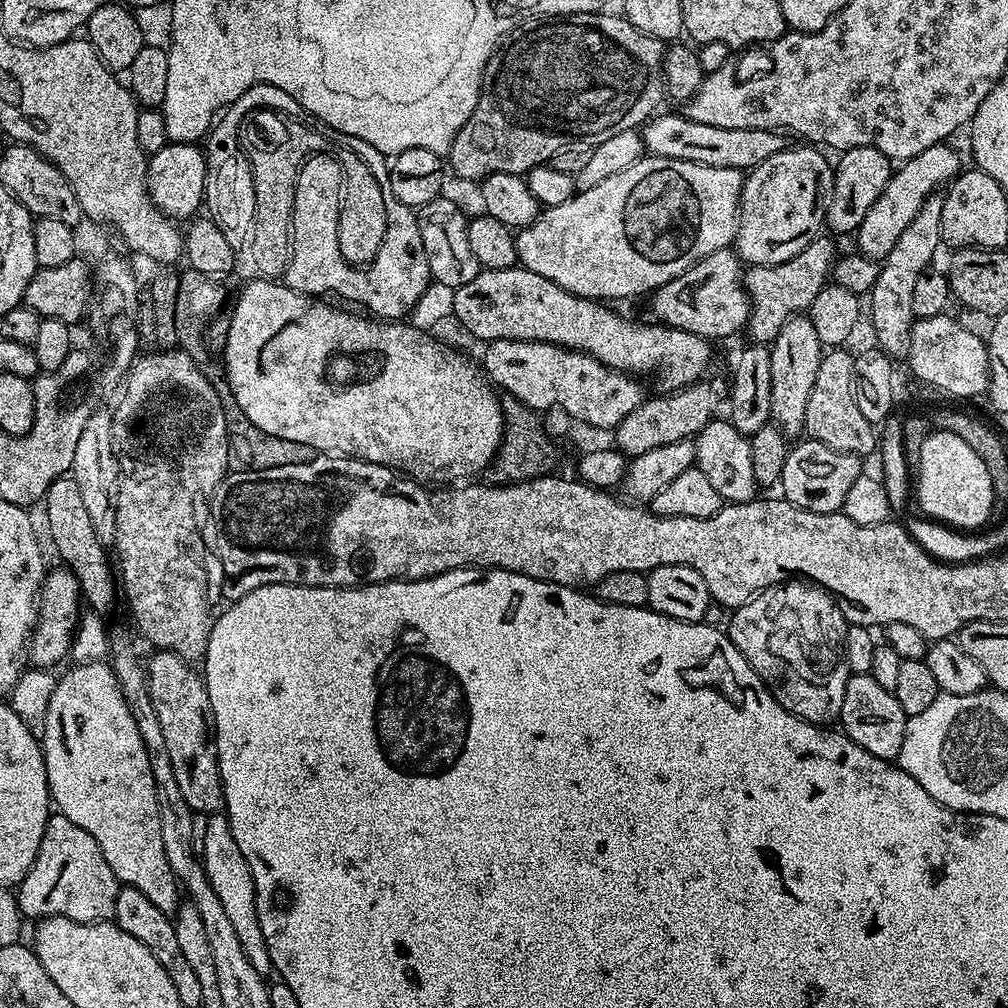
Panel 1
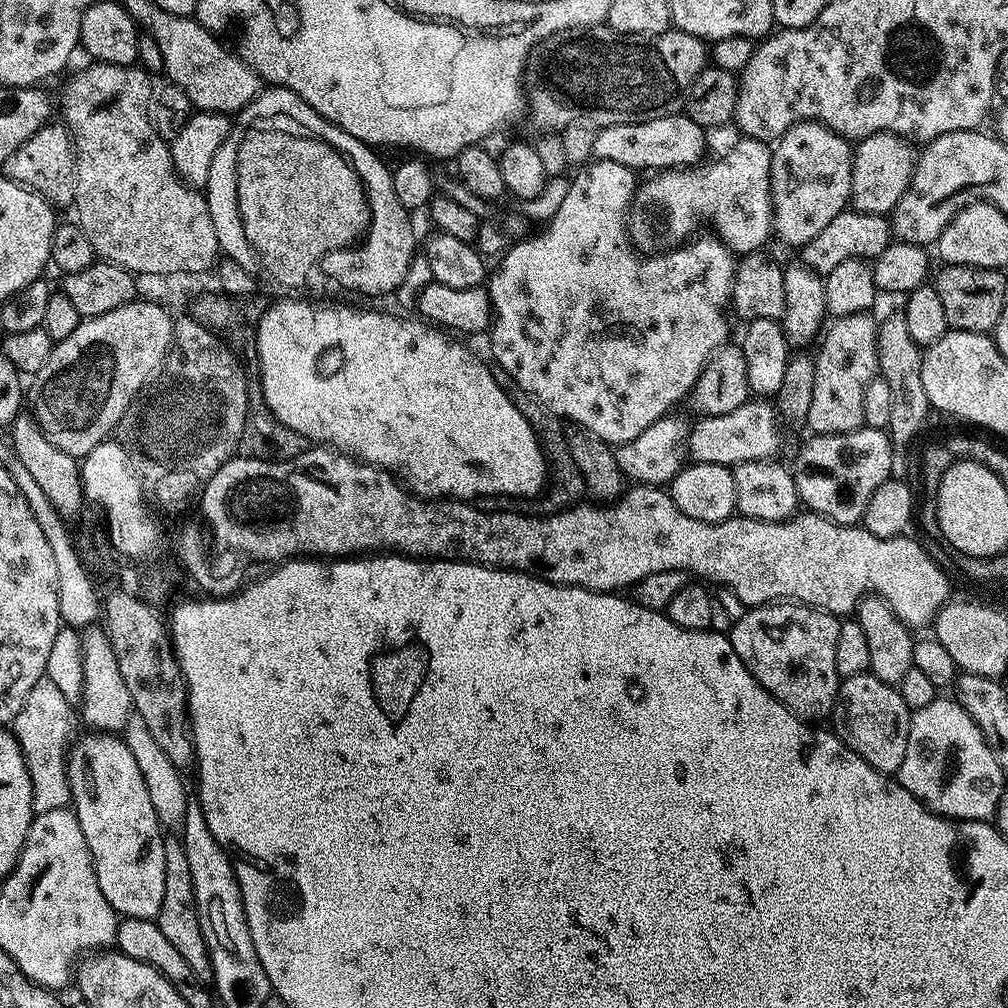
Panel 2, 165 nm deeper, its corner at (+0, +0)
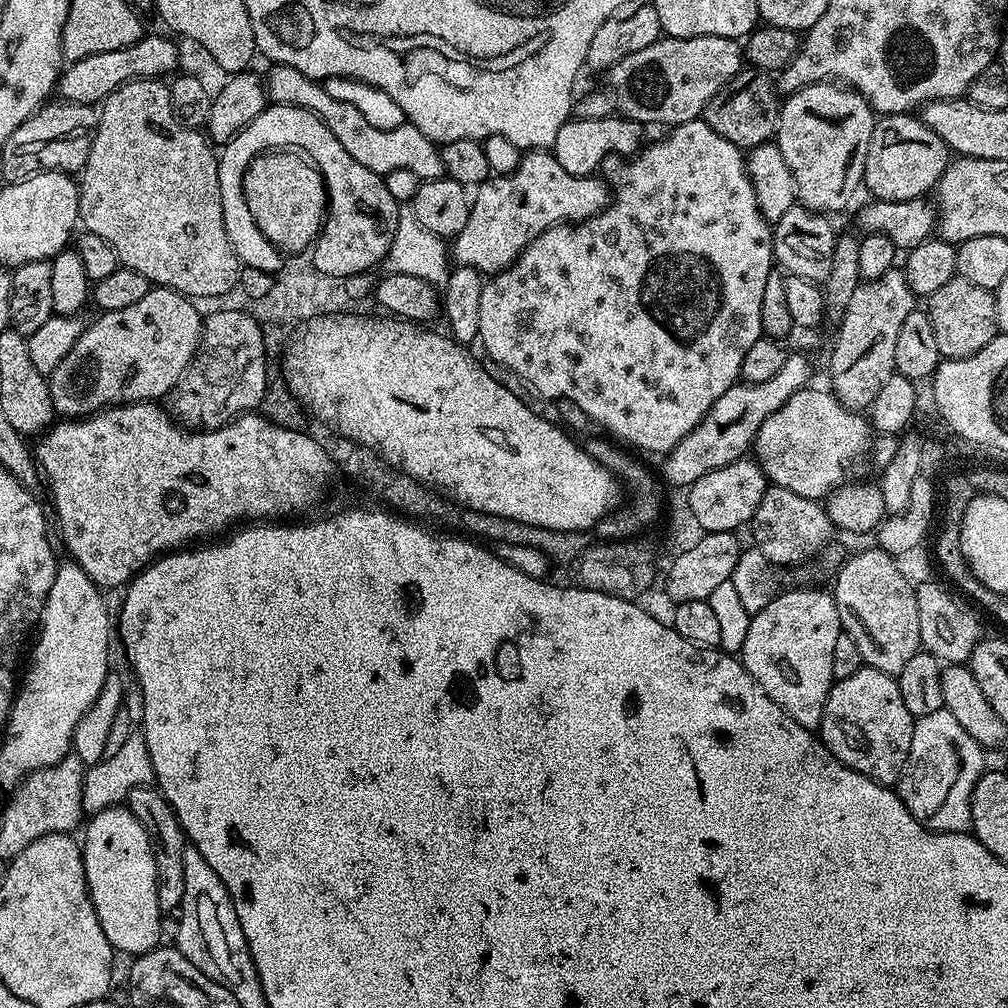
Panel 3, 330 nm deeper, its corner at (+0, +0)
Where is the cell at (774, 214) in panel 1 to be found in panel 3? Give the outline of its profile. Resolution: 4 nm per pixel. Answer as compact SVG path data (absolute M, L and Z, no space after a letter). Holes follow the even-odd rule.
M821 82L799 88L788 100L779 105L774 143L782 150L790 174L794 174L796 199L811 212L833 214L840 212L852 200L856 191L861 191L866 166L866 150L870 150L870 134L874 134L878 116L868 101L859 92L836 82Z

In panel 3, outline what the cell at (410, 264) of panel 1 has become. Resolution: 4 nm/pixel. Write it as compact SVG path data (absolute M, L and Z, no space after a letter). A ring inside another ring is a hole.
M269 103L254 122L250 122L243 130L237 132L231 140L223 145L218 152L218 190L222 190L222 223L226 226L226 238L230 238L230 246L240 259L241 265L248 266L252 260L252 236L254 225L250 218L250 206L246 206L244 194L244 175L255 156L273 150L295 150L312 161L312 165L322 174L324 184L328 187L328 214L324 227L320 230L315 244L310 249L310 262L322 274L337 278L348 278L355 272L364 272L375 260L383 261L390 250L390 242L394 242L394 230L398 230L398 222L402 211L401 205L386 190L383 175L368 170L359 162L354 162L345 147L338 142L334 134L310 109L298 106Z

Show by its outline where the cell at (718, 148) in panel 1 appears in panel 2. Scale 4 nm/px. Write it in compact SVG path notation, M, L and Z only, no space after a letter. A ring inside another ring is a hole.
M687 114L650 118L646 122L626 122L625 124L615 124L614 126L600 128L594 138L594 150L592 154L595 159L618 162L622 166L633 170L641 170L640 168L680 170L685 166L699 165L705 159L704 136L706 136L705 129L700 128L698 122L691 120Z

